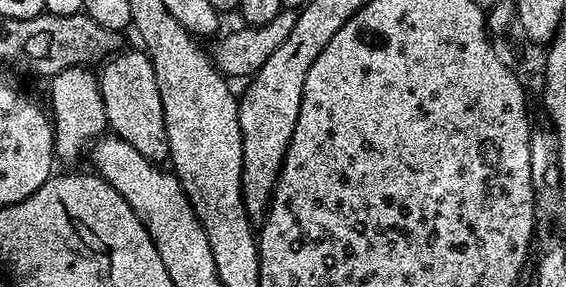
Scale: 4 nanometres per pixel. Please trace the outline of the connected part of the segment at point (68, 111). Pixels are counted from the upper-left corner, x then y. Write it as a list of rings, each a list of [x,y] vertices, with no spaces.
[[[88,66],[67,68],[51,77],[50,84],[52,84],[50,120],[54,125],[56,155],[61,161],[76,160],[83,152],[85,155],[89,151],[90,142],[103,137],[108,128],[99,75]]]

